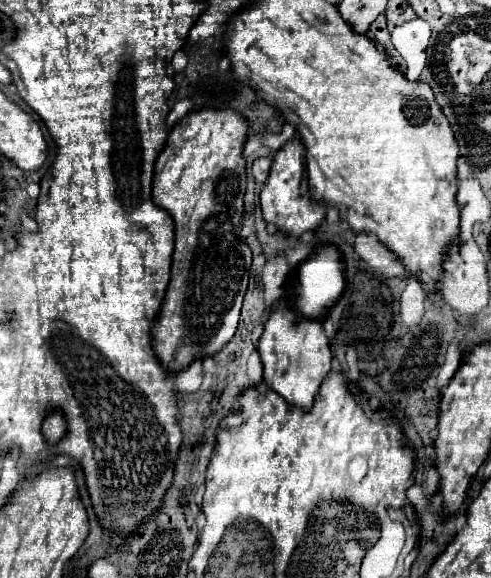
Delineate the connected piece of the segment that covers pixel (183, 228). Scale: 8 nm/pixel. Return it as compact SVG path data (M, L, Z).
M195 111L187 113L167 137L163 151L155 161L153 173L153 203L165 209L175 219L175 251L171 265L171 281L165 291L163 305L155 317L151 329L153 351L161 367L173 375L181 373L195 361L215 355L237 331L243 295L249 281L251 251L241 239L241 217L243 217L243 195L245 195L245 159L243 145L247 137L245 119L227 111Z

